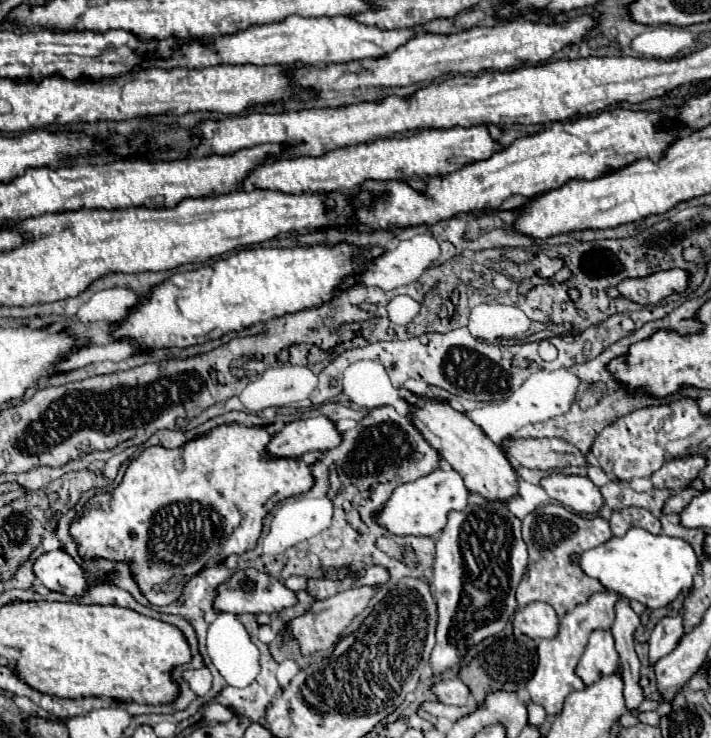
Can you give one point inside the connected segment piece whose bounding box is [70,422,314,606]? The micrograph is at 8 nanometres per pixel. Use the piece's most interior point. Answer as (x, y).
(177, 508)

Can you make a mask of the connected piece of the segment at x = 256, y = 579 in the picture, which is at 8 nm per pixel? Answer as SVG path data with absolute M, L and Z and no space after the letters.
M250 568L250 570L234 572L234 576L218 588L214 608L218 612L232 612L232 614L244 614L244 612L272 614L272 612L278 612L284 608L292 608L296 602L298 602L296 592L290 592L282 582L272 578L270 574L264 574L260 570Z

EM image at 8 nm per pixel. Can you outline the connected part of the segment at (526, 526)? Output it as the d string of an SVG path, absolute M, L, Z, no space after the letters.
M558 504L538 506L522 520L522 538L528 546L528 568L516 592L518 606L528 606L530 602L540 600L554 606L558 616L564 616L574 606L584 604L594 592L606 590L598 580L586 576L582 568L572 562L572 554L582 554L612 538L610 526L602 516L584 518Z

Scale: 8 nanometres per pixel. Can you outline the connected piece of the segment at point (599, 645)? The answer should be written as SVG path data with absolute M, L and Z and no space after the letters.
M594 630L588 646L578 662L576 674L586 686L600 678L606 678L618 670L618 652L614 648L614 636L610 630Z

